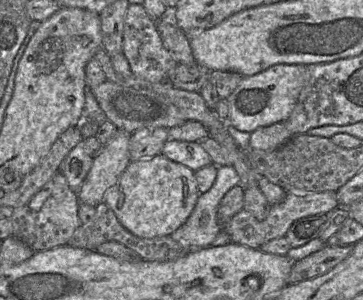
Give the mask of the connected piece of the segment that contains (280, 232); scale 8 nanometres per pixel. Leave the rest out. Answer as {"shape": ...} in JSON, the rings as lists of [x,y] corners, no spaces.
{"shape":[[[324,191],[318,193],[298,193],[287,192],[285,199],[271,206],[269,215],[264,220],[258,220],[246,209],[242,209],[227,222],[222,231],[229,234],[230,243],[245,245],[251,248],[260,249],[260,247],[279,237],[286,235],[290,226],[302,218],[327,214],[338,207],[337,192]]]}

